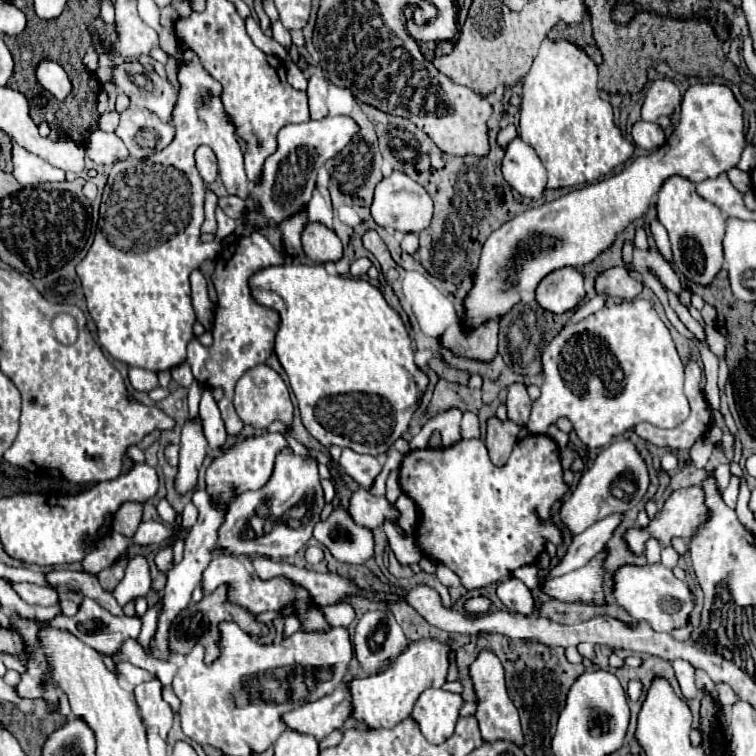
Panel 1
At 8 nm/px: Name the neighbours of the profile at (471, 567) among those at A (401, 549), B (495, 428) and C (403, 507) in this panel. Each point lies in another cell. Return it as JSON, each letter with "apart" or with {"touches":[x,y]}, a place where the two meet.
{"A":{"touches":[417,545]},"B":{"touches":[492,461]},"C":{"touches":[416,510]}}

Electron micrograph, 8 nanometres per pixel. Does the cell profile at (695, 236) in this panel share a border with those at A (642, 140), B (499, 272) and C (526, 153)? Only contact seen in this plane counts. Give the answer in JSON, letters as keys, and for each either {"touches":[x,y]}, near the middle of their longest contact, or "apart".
{"A":"apart","B":{"touches":[667,178]},"C":"apart"}

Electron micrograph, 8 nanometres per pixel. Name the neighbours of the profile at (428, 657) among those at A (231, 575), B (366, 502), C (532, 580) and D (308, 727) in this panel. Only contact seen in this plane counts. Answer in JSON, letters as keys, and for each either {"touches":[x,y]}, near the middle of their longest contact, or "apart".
{"A":"apart","B":"apart","C":"apart","D":{"touches":[349,698]}}

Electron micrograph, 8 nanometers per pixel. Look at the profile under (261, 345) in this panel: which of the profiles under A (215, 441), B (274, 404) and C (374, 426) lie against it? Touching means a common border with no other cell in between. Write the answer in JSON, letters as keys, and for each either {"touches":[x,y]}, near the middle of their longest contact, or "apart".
{"A":{"touches":[222,418]},"B":{"touches":[234,389]},"C":{"touches":[265,305]}}

